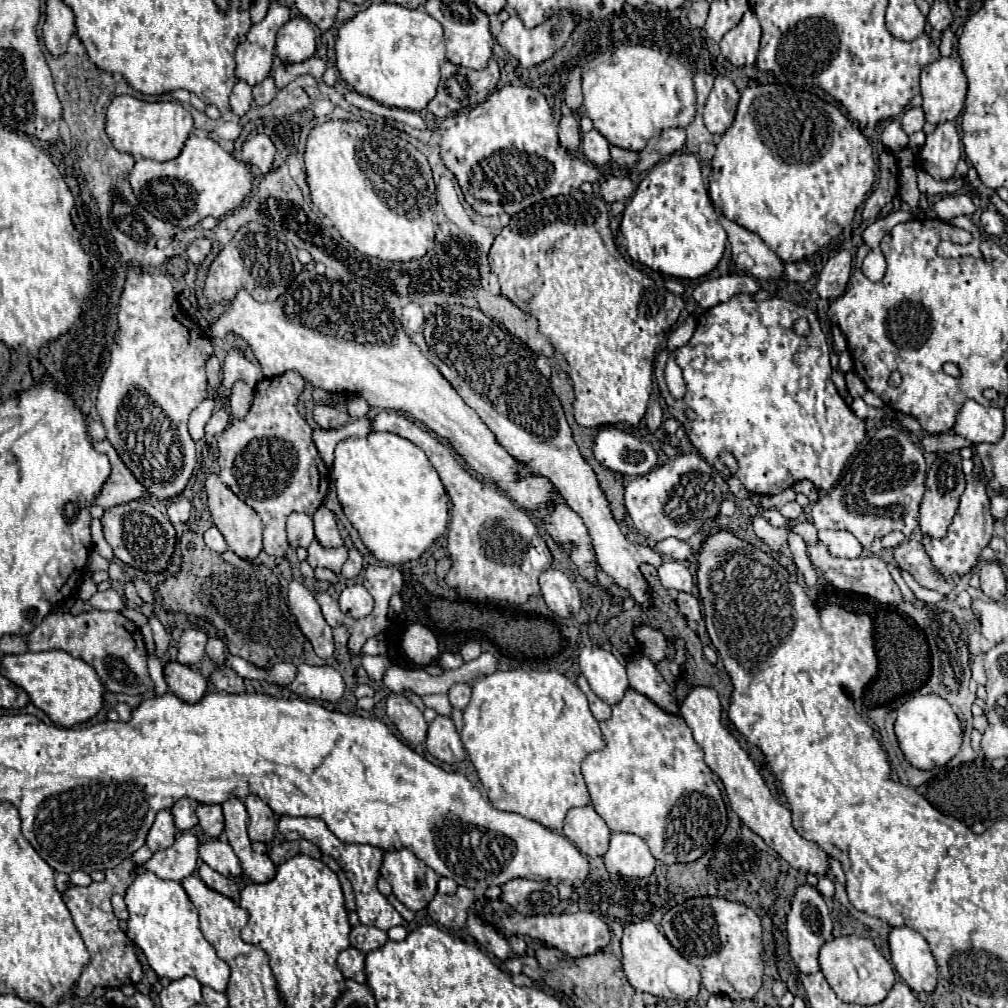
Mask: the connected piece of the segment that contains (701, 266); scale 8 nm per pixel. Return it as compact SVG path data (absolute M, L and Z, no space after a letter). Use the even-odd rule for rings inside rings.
M673 153L667 161L655 163L637 185L629 205L625 205L621 235L633 261L665 275L697 279L717 267L725 251L727 233L719 225L695 155Z

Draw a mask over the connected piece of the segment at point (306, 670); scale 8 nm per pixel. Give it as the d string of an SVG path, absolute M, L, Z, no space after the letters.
M297 665L297 675L289 685L281 685L303 699L339 701L345 693L345 681L341 673L331 665Z

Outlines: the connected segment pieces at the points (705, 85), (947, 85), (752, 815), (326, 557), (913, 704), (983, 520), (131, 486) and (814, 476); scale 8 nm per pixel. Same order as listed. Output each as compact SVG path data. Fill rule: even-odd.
M697 73L695 75L695 91L697 91L697 101L707 101L707 95L713 87L713 77L707 73Z
M941 57L921 71L921 109L927 123L955 121L963 111L965 95L967 79L955 57Z
M693 687L683 699L679 713L685 719L685 723L693 729L695 741L703 747L707 767L721 777L731 809L741 817L741 821L751 831L755 831L769 847L773 847L791 867L813 875L825 875L829 871L829 855L815 841L807 841L795 831L791 823L791 811L777 799L773 799L767 783L763 781L751 757L741 749L737 739L721 725L721 705L717 691L711 687Z
M317 539L309 545L309 557L307 557L307 563L315 569L315 567L327 567L335 573L341 571L341 565L345 563L347 559L347 545L339 545L339 547L323 547Z
M915 695L909 701L905 701L897 709L895 735L899 749L903 751L911 767L923 771L947 765L959 753L963 739L963 731L957 715L953 713L951 705L945 699L939 699L937 695Z
M969 481L967 489L961 497L959 511L955 513L955 517L953 517L953 521L947 529L947 535L941 537L941 539L923 537L921 545L927 551L927 555L931 557L933 569L941 577L953 579L955 575L969 573L977 565L981 551L989 545L989 541L993 537L993 525L995 525L995 521L993 521L991 511L989 511L989 497L987 497L985 483L983 481Z
M97 441L97 443L93 443L93 447L95 447L95 451L107 455L111 461L111 475L103 483L99 495L95 497L97 505L107 509L107 507L115 507L119 503L127 503L127 501L145 497L143 485L131 475L131 471L127 471L127 467L123 465L123 461L119 459L119 455L115 453L115 449L111 447L109 441Z
M735 295L701 313L693 337L681 349L673 351L687 385L685 397L681 401L673 399L665 385L663 369L669 357L667 349L655 359L655 379L669 413L685 427L699 455L721 475L725 467L719 461L719 453L729 451L739 461L735 477L751 493L775 495L803 479L809 479L815 487L827 487L829 491L837 483L847 459L865 437L865 421L855 417L831 381L831 352L817 315L811 309L779 297L753 301L751 295ZM799 317L809 319L811 333L807 337L793 333L793 323Z

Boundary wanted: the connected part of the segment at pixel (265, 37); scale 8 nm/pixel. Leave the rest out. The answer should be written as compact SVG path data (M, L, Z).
M271 1L265 19L253 25L247 33L247 39L237 47L237 53L235 53L237 79L243 79L249 85L255 85L269 75L273 53L275 53L277 31L289 19L291 19L291 9L279 1Z

